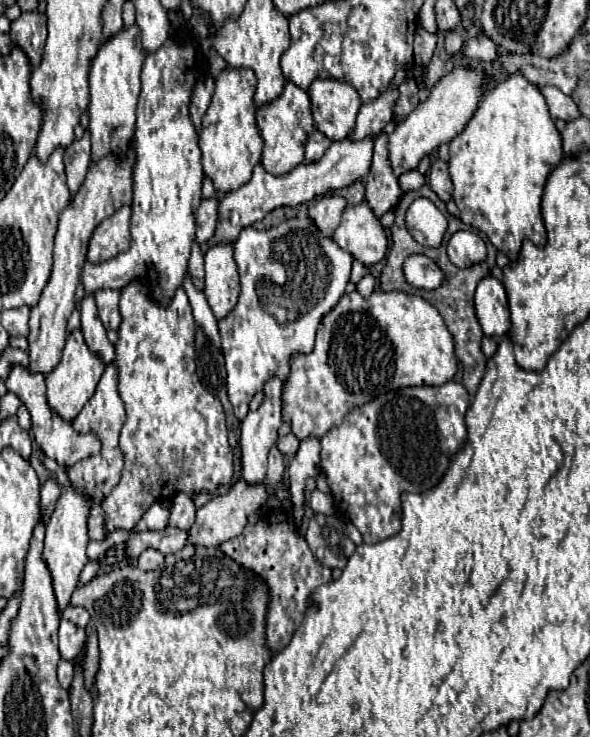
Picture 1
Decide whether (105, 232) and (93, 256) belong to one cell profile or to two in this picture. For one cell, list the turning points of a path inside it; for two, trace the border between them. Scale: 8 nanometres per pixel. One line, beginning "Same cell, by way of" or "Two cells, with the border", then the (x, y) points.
Same cell, by way of (94, 251)

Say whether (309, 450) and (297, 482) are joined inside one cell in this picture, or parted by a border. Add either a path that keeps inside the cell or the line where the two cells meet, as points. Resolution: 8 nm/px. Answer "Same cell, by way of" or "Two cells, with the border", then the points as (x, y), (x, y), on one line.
Same cell, by way of (306, 466)

